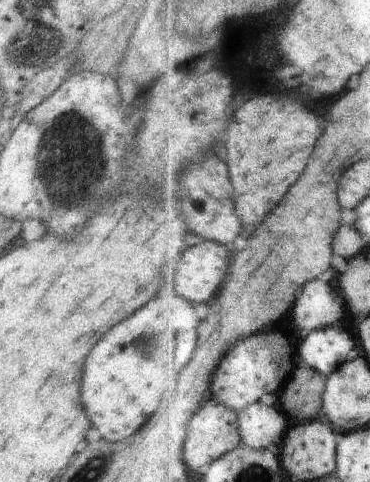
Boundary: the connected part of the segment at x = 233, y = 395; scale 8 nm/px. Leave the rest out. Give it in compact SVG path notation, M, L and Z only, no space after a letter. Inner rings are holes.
M256 333L254 337L248 337L228 353L216 373L214 379L214 395L220 403L228 405L230 409L248 409L256 401L260 401L268 393L280 391L286 381L294 373L294 347L282 333ZM264 341L272 341L272 353L266 349Z

